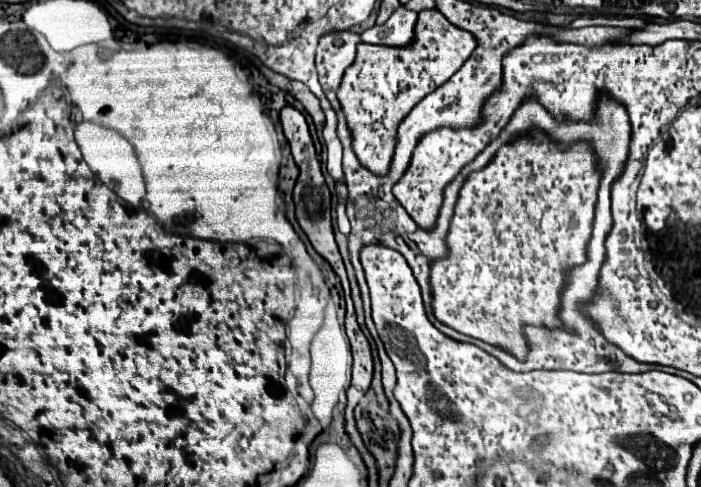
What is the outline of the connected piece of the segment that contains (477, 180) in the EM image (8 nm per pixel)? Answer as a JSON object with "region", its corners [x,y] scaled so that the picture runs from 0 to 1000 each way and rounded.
{"region":[[[762,275],[753,287],[713,304],[699,341],[673,353],[656,390],[636,489],[642,522],[616,542],[619,649],[659,686],[716,710],[739,739],[750,735],[753,710],[745,686],[750,665],[799,669],[793,653],[799,595],[807,575],[807,550],[836,534],[836,489],[845,476],[853,374],[856,349],[850,345],[850,324],[839,296],[805,304],[787,296],[773,275]]]}

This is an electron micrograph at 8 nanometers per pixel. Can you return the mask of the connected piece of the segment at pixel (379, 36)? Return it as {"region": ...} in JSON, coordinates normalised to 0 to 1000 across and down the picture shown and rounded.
{"region":[[[571,12],[551,49],[531,53],[522,66],[516,66],[516,86],[522,90],[551,90],[551,94],[579,94],[588,86],[591,74],[591,45],[593,25],[579,21]]]}

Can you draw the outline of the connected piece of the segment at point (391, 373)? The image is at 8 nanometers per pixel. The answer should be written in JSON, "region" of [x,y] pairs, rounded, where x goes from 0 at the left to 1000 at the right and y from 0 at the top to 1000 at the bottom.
{"region":[[[539,710],[542,723],[542,743],[545,743],[545,784],[548,784],[548,805],[553,821],[562,821],[562,793],[565,793],[565,760],[559,752],[559,739],[548,723],[548,710]]]}

